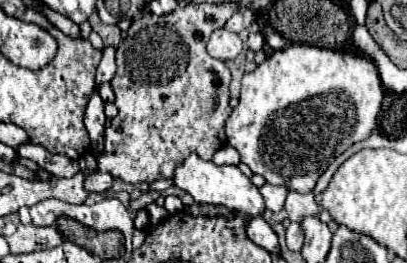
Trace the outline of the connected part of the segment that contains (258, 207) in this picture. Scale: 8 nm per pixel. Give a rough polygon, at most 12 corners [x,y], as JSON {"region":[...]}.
{"region":[[190,155],[174,185],[196,203],[246,217],[266,211],[258,187],[234,165]]}

